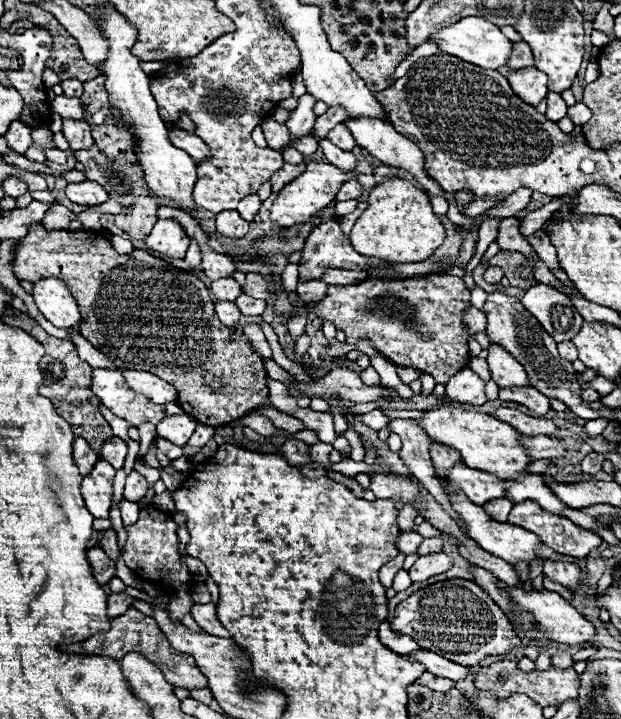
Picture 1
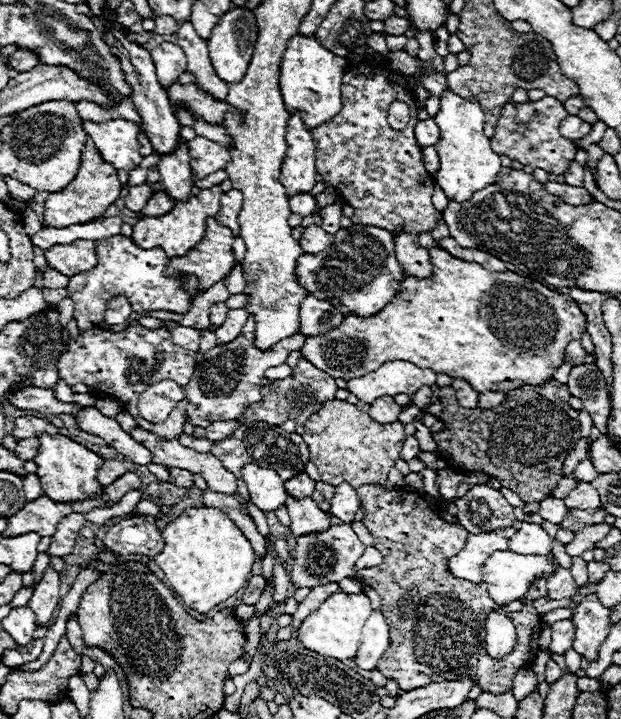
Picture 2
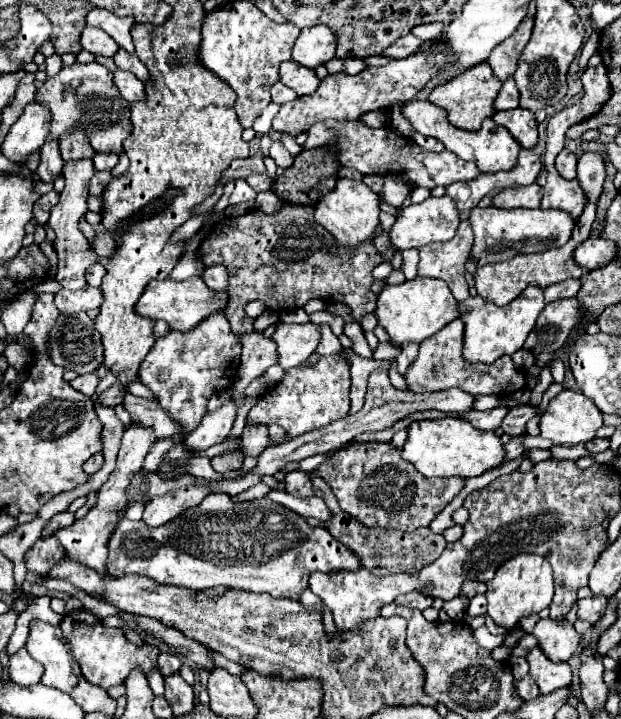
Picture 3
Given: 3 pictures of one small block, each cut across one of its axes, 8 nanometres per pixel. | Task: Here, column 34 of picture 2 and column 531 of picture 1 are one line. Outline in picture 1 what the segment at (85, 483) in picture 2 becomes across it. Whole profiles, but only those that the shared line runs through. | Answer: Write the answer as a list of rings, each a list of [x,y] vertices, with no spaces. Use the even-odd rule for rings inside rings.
[[[442,406],[438,410],[424,412],[422,420],[416,420],[426,434],[440,444],[452,446],[462,454],[462,462],[474,470],[484,470],[496,474],[502,480],[520,480],[528,472],[528,464],[534,460],[524,454],[524,446],[520,446],[522,434],[516,432],[510,424],[480,412],[468,412],[452,406]]]

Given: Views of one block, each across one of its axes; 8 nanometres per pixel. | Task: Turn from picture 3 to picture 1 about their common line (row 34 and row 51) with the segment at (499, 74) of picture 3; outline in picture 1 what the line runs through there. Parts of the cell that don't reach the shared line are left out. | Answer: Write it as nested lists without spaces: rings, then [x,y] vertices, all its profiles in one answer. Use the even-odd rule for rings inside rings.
[[[524,40],[512,42],[512,62],[508,62],[508,68],[520,70],[520,68],[528,68],[528,66],[534,66],[530,46]]]

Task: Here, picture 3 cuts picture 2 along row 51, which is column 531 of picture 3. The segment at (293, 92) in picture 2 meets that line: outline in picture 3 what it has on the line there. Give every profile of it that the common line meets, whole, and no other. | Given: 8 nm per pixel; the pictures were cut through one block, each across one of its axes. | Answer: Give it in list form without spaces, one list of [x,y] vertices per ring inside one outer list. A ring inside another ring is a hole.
[[[528,286],[516,300],[512,300],[502,308],[482,300],[480,296],[458,302],[458,308],[460,308],[460,318],[464,322],[464,352],[462,352],[464,360],[468,360],[470,364],[478,364],[478,362],[492,364],[500,356],[514,354],[516,350],[522,348],[526,336],[534,328],[540,310],[544,308],[544,296],[542,296],[542,288]]]

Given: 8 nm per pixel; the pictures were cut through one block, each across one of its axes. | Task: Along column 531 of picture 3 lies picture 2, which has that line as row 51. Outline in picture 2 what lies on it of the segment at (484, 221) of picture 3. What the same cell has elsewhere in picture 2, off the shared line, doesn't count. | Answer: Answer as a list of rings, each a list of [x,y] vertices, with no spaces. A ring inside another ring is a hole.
[[[240,6],[230,8],[212,28],[212,34],[208,38],[210,58],[212,58],[212,66],[214,66],[216,74],[220,74],[220,78],[224,78],[224,82],[238,82],[244,78],[252,52],[254,52],[254,46],[256,46],[256,38],[258,38],[258,26],[256,26],[254,10],[240,8]]]

